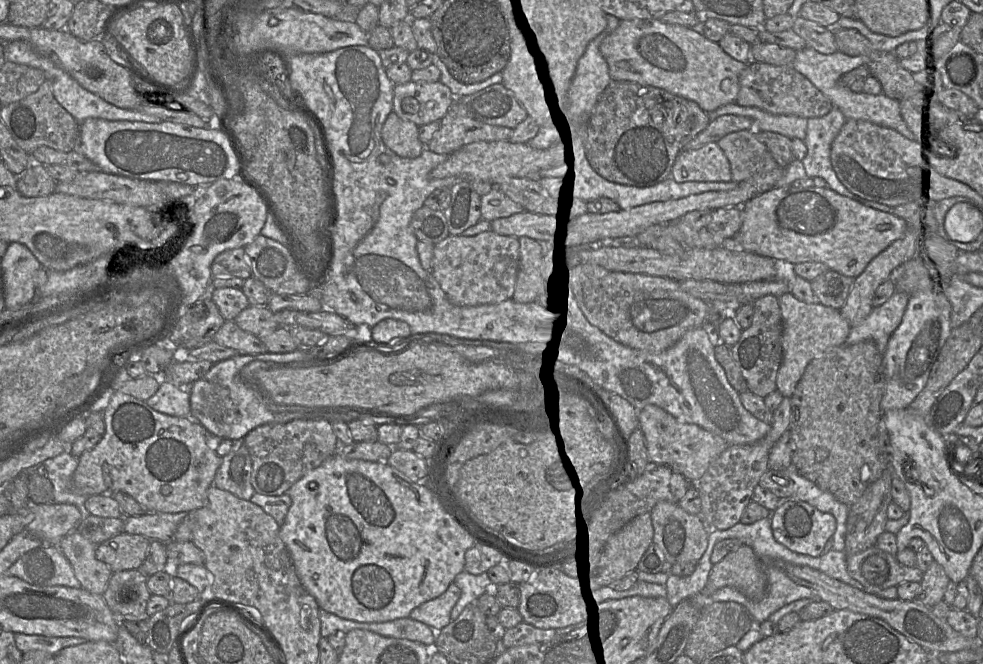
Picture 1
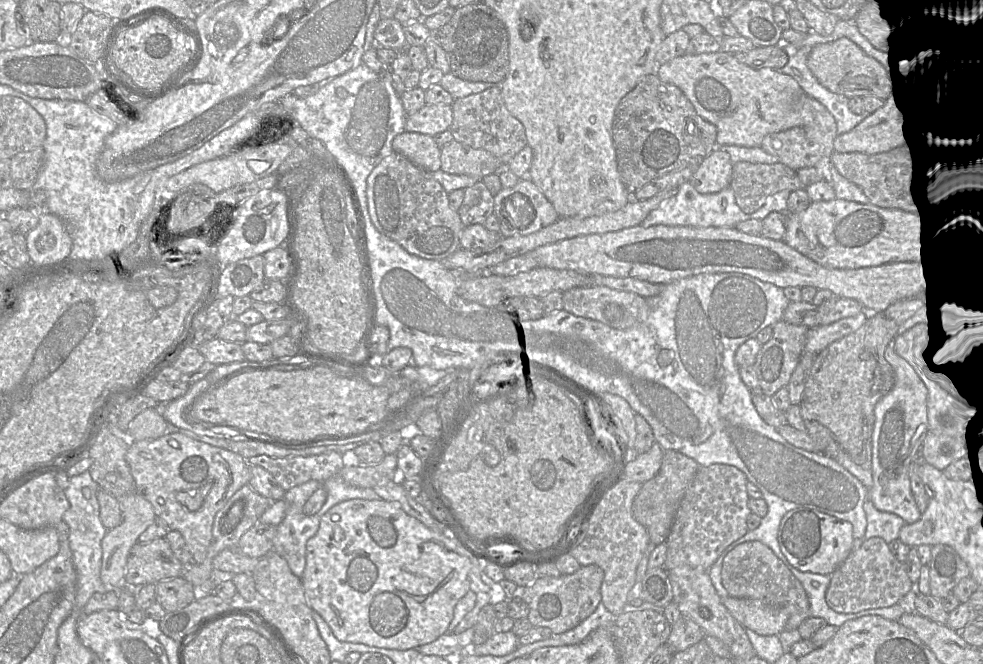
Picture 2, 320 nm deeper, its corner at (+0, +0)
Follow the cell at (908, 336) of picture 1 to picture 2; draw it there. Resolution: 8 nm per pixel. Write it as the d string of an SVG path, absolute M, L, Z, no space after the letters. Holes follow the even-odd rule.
M902 332L886 348L885 358L892 366L895 377L892 389L875 407L875 424L872 445L873 486L868 489L868 499L882 512L894 513L906 524L920 519L910 487L909 470L921 459L924 438L929 431L927 416L927 388L913 367L902 357L905 340Z

